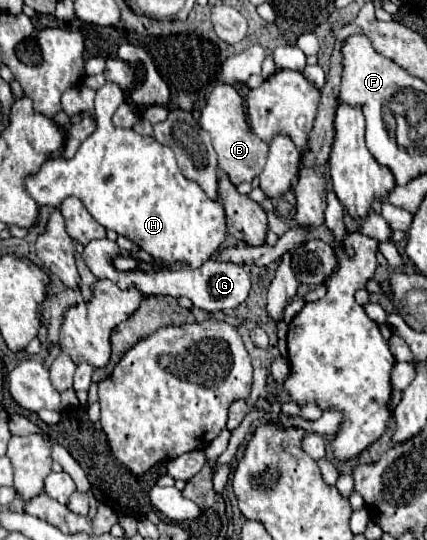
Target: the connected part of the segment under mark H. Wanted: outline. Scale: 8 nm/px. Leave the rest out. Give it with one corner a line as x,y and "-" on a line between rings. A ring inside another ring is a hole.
107,81
95,97
93,113
97,117
97,129
93,135
85,139
75,157
47,159
35,175
27,175
25,191
37,205
49,207
59,207
71,195
79,197
105,229
113,229
117,235
131,239
155,261
185,263
191,269
201,267
225,241
227,219
223,205
219,199
209,199
195,181
179,171
171,147
111,123
115,109
123,101
123,89

